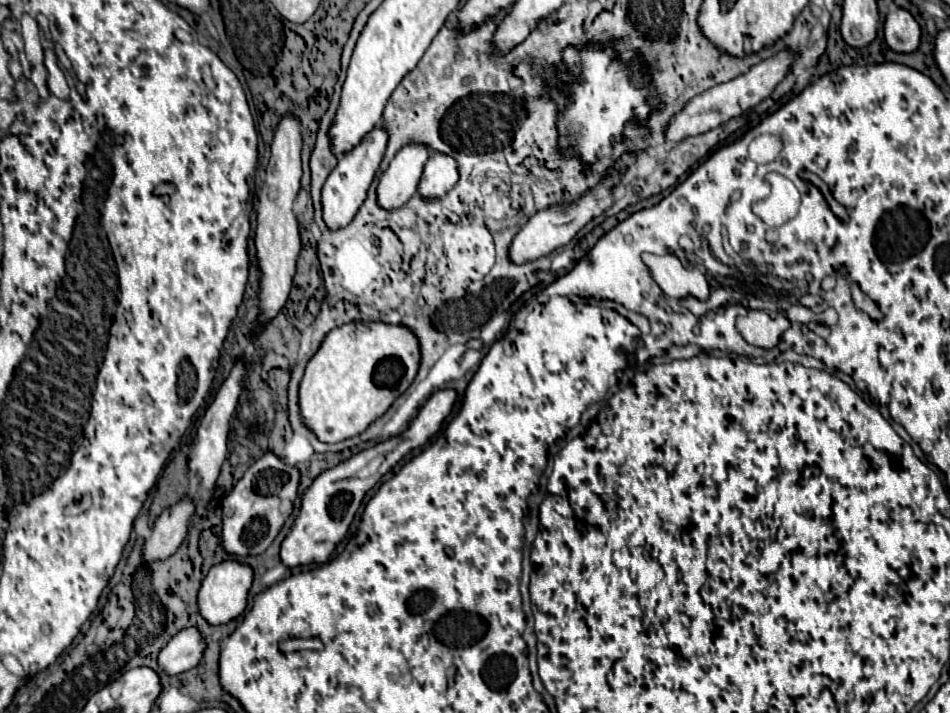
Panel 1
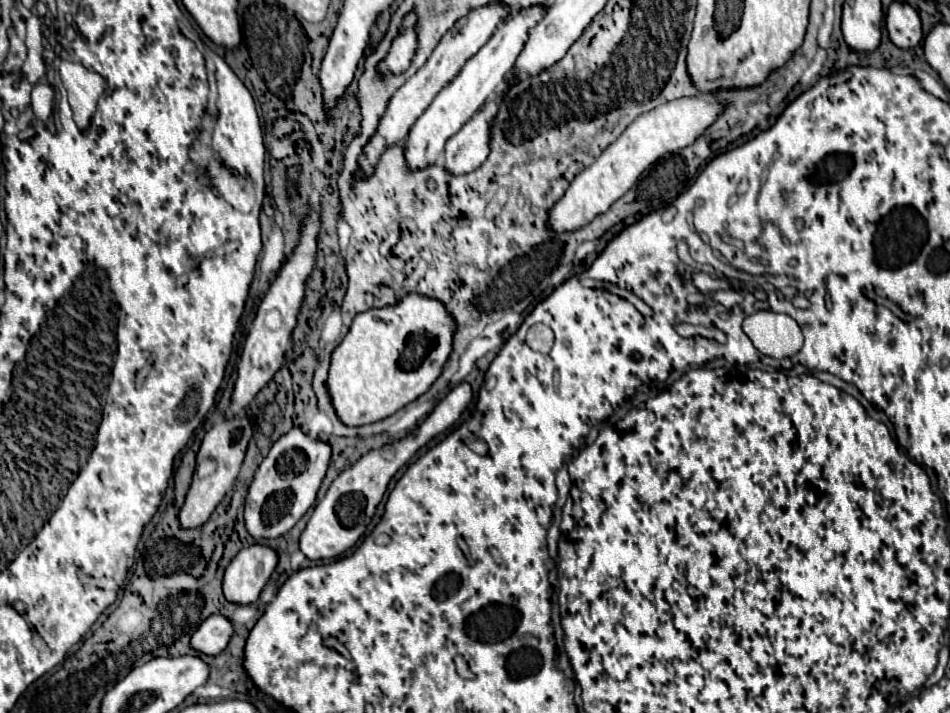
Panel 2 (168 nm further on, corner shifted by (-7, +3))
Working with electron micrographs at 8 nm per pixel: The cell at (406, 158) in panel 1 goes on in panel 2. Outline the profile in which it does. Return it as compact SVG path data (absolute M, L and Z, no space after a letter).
M529 6L521 8L511 20L503 22L495 34L489 38L489 42L475 54L471 56L461 72L433 98L429 108L417 118L413 128L409 130L409 136L403 144L403 154L405 162L409 164L411 172L417 172L421 168L427 168L429 164L435 164L439 154L443 152L445 142L459 132L459 128L485 104L485 98L505 82L505 74L509 74L517 62L517 56L525 48L525 40L529 38L529 30L545 16L547 8L545 6Z

